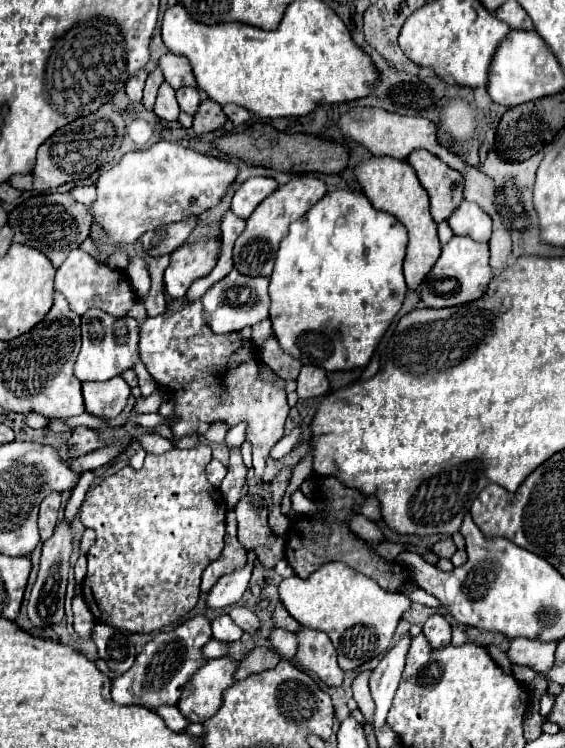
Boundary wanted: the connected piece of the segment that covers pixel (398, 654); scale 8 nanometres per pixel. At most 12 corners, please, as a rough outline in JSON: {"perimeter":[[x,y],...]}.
{"perimeter":[[405,634],[373,670],[375,732],[385,726],[405,666]]}

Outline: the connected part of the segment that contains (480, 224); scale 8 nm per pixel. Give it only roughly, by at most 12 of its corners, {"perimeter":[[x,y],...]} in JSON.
{"perimeter":[[463,200],[447,218],[453,234],[489,242],[491,218]]}

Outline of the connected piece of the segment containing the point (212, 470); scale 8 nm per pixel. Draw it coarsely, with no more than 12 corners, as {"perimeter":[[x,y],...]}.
{"perimeter":[[219,460],[207,464],[207,480],[219,488],[227,468]]}

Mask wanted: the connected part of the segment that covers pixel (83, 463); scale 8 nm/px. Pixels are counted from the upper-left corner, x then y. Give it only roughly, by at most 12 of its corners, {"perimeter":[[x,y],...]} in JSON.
{"perimeter":[[103,448],[77,460],[67,460],[71,470],[81,472],[111,462],[121,450]]}

